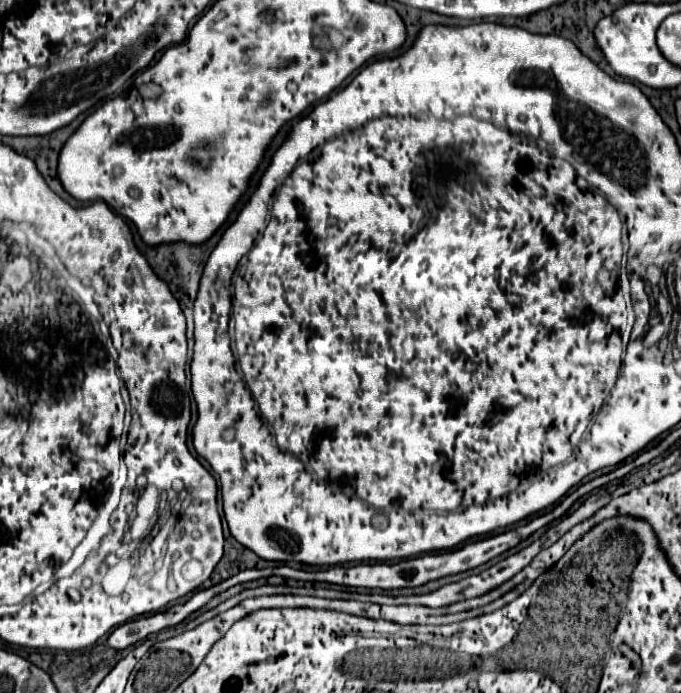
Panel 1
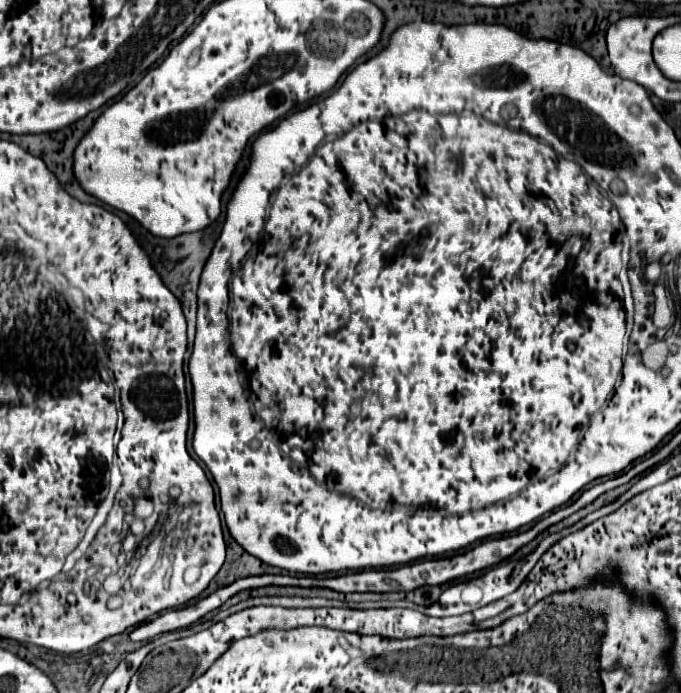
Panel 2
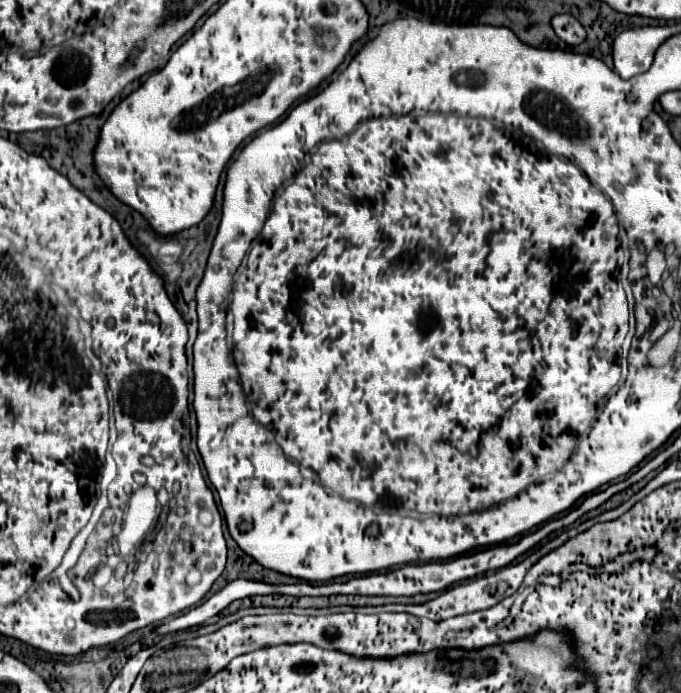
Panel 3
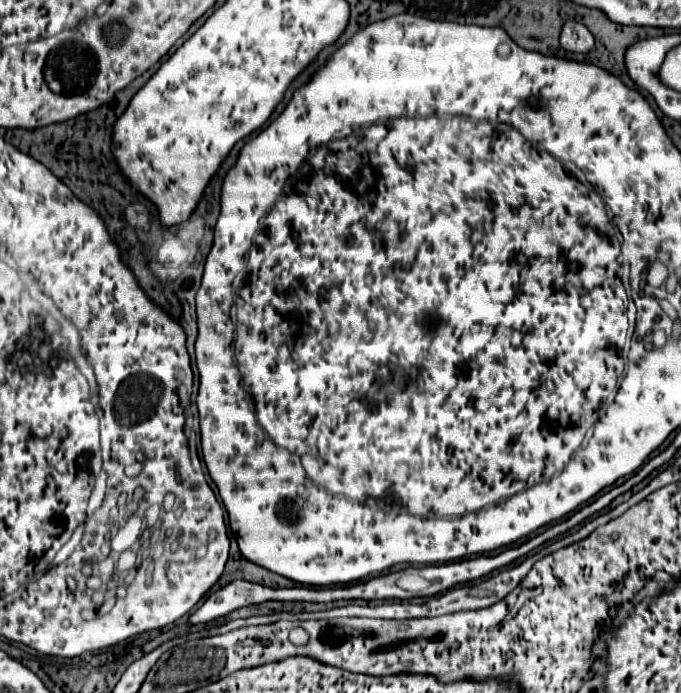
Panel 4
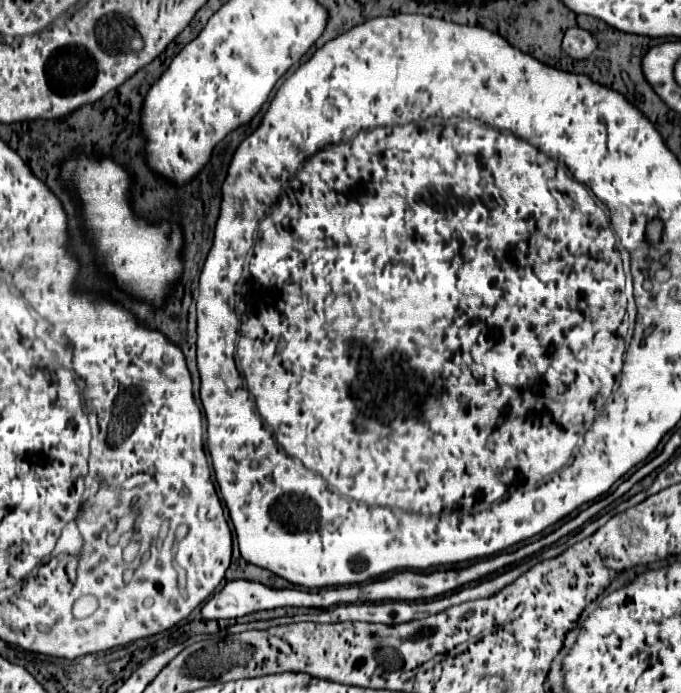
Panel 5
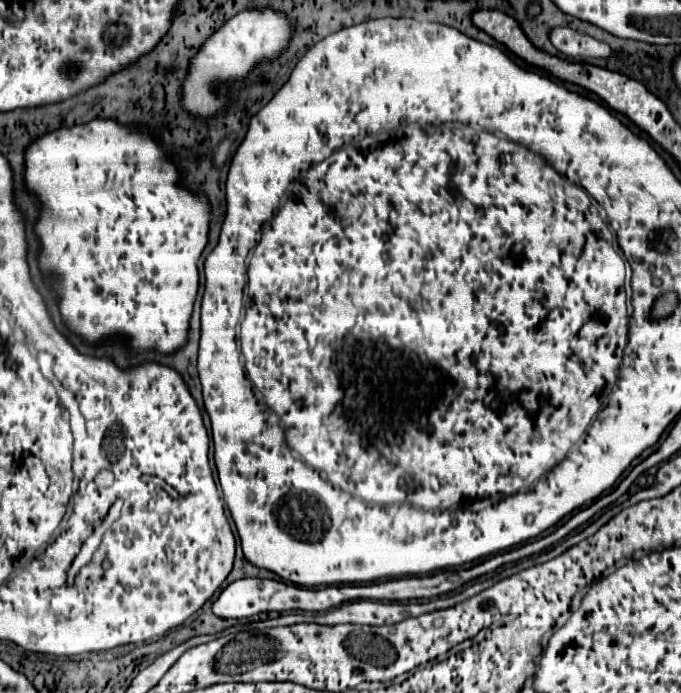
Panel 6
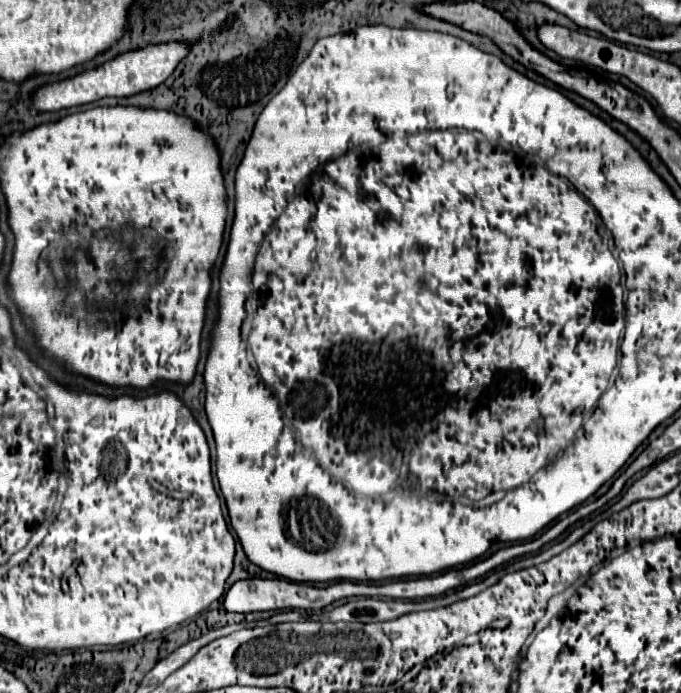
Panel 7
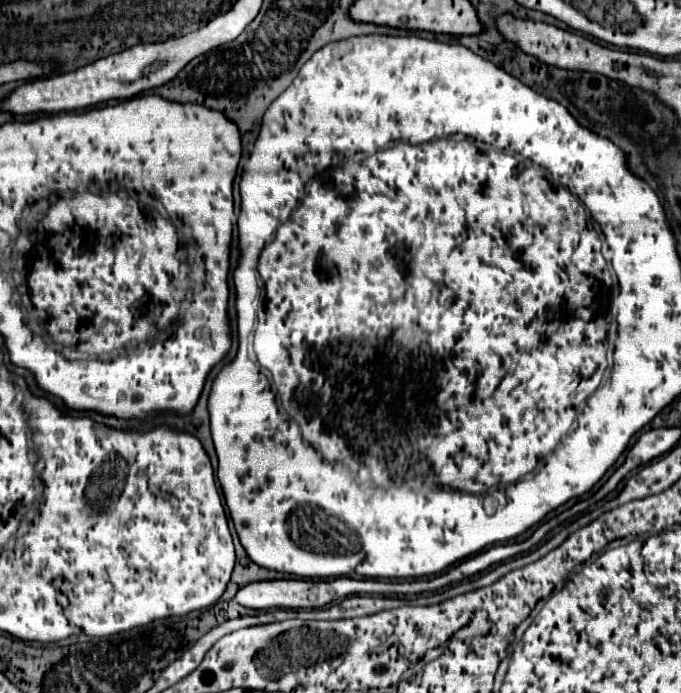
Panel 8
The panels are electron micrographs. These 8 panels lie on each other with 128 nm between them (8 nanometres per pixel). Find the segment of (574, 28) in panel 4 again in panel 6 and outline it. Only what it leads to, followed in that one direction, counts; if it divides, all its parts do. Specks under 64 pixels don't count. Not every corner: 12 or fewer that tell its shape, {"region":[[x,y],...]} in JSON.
{"region":[[554,28],[550,40],[574,60],[608,58],[610,48],[572,28]]}

